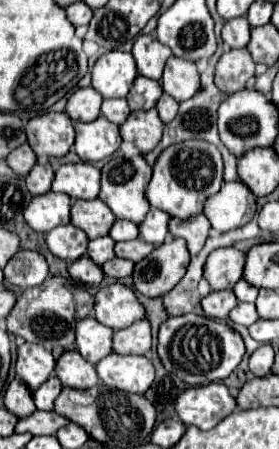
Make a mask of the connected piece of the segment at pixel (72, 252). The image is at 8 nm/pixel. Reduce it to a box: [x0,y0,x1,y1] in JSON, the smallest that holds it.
[46,225,88,263]

